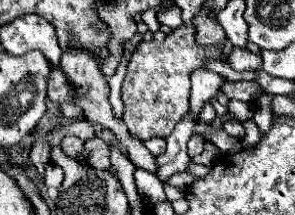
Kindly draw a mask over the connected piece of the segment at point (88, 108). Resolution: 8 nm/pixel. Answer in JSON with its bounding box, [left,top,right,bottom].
[61,49,155,173]

